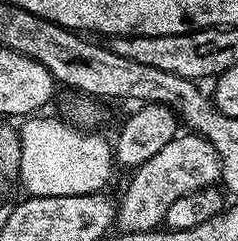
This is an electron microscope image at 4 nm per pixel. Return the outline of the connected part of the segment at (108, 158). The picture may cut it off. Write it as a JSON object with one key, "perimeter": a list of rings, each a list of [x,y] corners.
{"perimeter":[[[28,117],[23,120],[24,124],[19,124],[20,132],[20,173],[19,182],[24,182],[24,187],[29,196],[37,195],[38,197],[74,197],[75,195],[94,195],[105,190],[104,186],[112,179],[112,167],[114,168],[114,147],[111,142],[108,143],[102,136],[96,135],[100,133],[87,133],[85,130],[71,125],[63,118],[60,119],[40,119],[41,117]]]}

